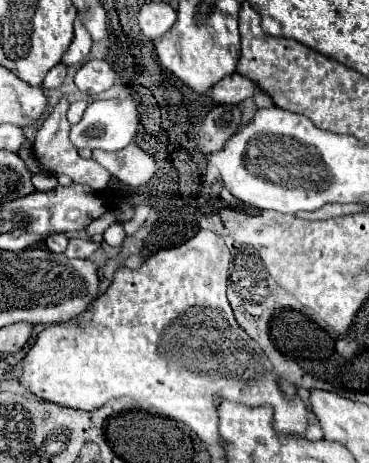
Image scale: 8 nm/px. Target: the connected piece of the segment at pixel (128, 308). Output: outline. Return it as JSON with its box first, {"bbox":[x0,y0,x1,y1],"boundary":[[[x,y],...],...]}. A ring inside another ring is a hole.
{"bbox":[20,231,308,445],"boundary":[[[198,231],[192,239],[188,239],[186,243],[174,247],[174,249],[164,249],[164,251],[158,251],[156,255],[152,255],[150,259],[144,261],[144,265],[138,269],[138,271],[132,271],[132,269],[118,269],[116,271],[116,277],[112,281],[112,285],[94,301],[94,305],[78,319],[82,321],[82,325],[74,325],[74,323],[68,323],[68,325],[52,325],[52,327],[46,327],[34,341],[34,345],[30,347],[30,351],[26,353],[24,357],[24,367],[22,367],[22,377],[20,377],[20,383],[22,387],[26,387],[26,391],[30,391],[32,395],[44,399],[44,401],[50,401],[50,403],[56,403],[60,407],[70,407],[70,409],[84,409],[84,411],[94,411],[98,407],[102,407],[104,403],[108,403],[110,399],[118,399],[118,397],[130,397],[134,401],[140,401],[140,403],[150,403],[152,405],[148,410],[138,409],[139,411],[146,411],[152,414],[162,415],[164,417],[170,417],[170,419],[176,419],[176,421],[182,421],[184,425],[188,425],[190,429],[194,429],[194,433],[204,441],[204,443],[210,443],[210,445],[220,445],[220,439],[216,435],[216,427],[218,427],[218,419],[216,419],[216,407],[212,403],[212,399],[216,395],[224,397],[224,399],[232,399],[232,401],[240,401],[240,403],[252,403],[252,405],[260,405],[260,403],[268,403],[274,407],[274,427],[278,431],[284,431],[284,433],[296,433],[296,435],[302,435],[308,427],[308,411],[302,403],[300,397],[296,399],[286,399],[284,393],[278,389],[276,385],[276,377],[274,377],[274,369],[272,369],[272,363],[268,363],[268,357],[264,355],[264,351],[260,351],[260,345],[248,337],[248,333],[236,323],[234,315],[232,315],[232,309],[230,309],[230,303],[226,299],[226,283],[228,283],[228,267],[230,267],[230,261],[232,261],[232,255],[224,243],[222,237],[218,237],[216,233],[212,231]]]}

